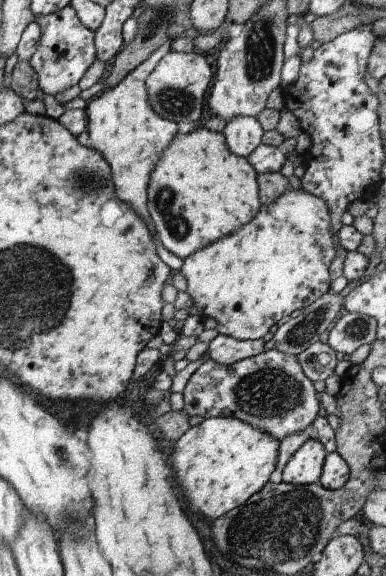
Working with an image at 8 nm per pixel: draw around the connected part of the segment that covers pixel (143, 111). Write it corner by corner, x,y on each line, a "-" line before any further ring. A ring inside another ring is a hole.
170,43
160,47
157,52
137,65
117,86
103,91
86,102
87,130
89,145
101,152
111,168
112,184
117,198
129,204
145,224
154,226
147,210
147,186
149,176
161,158
167,144
178,134
179,126
173,121
161,118
151,108
147,96
146,82
157,62
170,47

